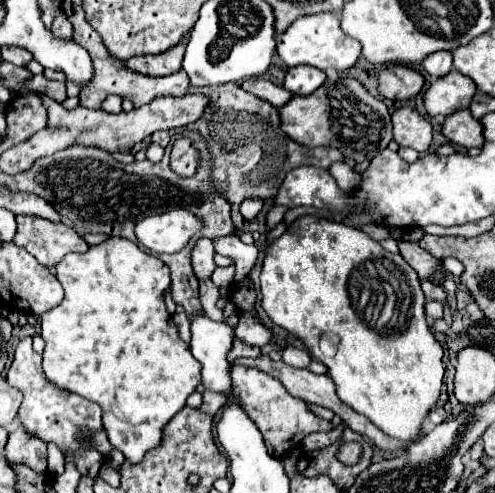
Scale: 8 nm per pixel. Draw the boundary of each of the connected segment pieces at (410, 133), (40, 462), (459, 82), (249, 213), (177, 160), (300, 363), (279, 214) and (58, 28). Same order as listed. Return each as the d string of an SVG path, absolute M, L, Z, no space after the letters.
M400 107L392 113L394 125L394 141L400 147L416 149L418 153L426 153L432 141L432 125L420 117L410 107Z
M14 425L6 443L6 457L10 463L28 465L36 473L46 469L46 443L24 431L22 425Z
M450 71L428 87L424 93L424 107L430 117L444 119L460 109L468 109L474 93L476 85L470 77Z
M244 199L240 205L240 213L244 215L246 221L252 221L256 217L256 213L262 211L262 205L264 205L262 199Z
M176 139L170 153L170 169L180 177L192 177L198 169L200 155L190 139Z
M286 347L282 353L284 353L284 363L288 363L288 365L292 365L292 367L308 367L310 361L312 361L310 353L304 351L304 349Z
M275 206L266 215L266 226L273 229L278 223L283 221L285 213L289 210L286 206Z
M61 12L53 21L51 26L52 32L56 37L62 37L65 39L72 39L73 28L68 23L68 18Z

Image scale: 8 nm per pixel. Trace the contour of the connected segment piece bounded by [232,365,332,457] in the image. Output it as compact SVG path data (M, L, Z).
M234 365L232 367L232 389L236 391L234 397L240 401L240 405L246 409L247 415L258 425L260 433L264 435L270 455L280 457L288 449L298 447L306 435L310 435L314 431L330 431L332 429L330 421L316 417L308 409L308 405L304 405L304 401L288 395L284 385L280 385L280 381L276 381L272 375L268 375L260 369Z

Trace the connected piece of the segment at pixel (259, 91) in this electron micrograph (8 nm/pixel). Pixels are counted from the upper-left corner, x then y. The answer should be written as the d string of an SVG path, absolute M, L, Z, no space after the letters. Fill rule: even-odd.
M248 79L242 83L242 89L262 97L264 101L272 103L274 107L282 107L292 97L292 93L288 93L284 87L278 87L266 79Z

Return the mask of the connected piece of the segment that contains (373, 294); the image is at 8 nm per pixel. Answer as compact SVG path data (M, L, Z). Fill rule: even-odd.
M298 217L294 223L288 225L286 233L280 235L278 239L274 239L268 249L266 249L266 255L264 255L264 265L262 265L262 271L260 271L260 291L262 291L262 309L266 311L266 315L272 319L274 325L286 329L292 337L300 339L306 349L320 361L328 367L328 375L330 379L334 381L336 385L336 393L338 397L350 405L354 411L366 415L376 427L380 427L386 435L394 437L394 439L400 439L400 441L416 441L420 435L422 435L422 423L424 419L428 417L430 409L436 405L438 401L438 395L440 395L440 387L442 387L442 377L444 377L444 363L442 363L442 347L440 343L434 339L434 335L430 333L428 325L426 325L426 317L424 317L424 293L420 289L420 283L418 283L418 275L416 271L400 257L400 255L394 255L394 253L388 253L386 249L382 249L382 245L374 239L370 239L364 231L352 227L352 225L346 225L346 223L336 223L336 221L330 221L330 219L320 219L320 217ZM384 283L388 283L394 291L394 297L400 297L400 305L398 305L398 315L402 315L400 323L394 325L396 327L396 333L394 333L394 327L392 329L384 329L384 331L378 331L376 329L376 321L382 313L382 307L386 303L386 291L384 291ZM322 339L334 339L338 341L336 345L336 353L332 353L332 359L330 359L330 353L326 353L320 343Z

